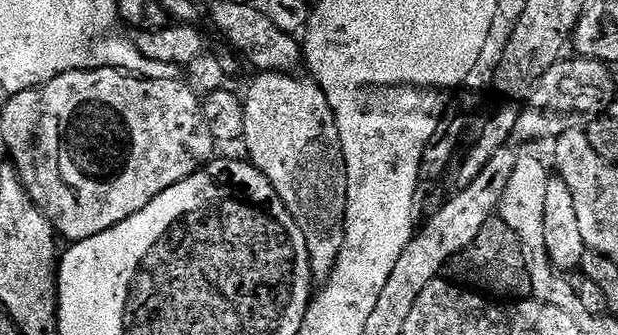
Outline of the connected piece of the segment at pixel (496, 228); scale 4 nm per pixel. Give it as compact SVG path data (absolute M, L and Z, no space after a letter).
M497 214L483 222L483 230L479 230L475 242L452 256L443 272L452 283L497 302L516 302L533 296L533 279L521 237Z

